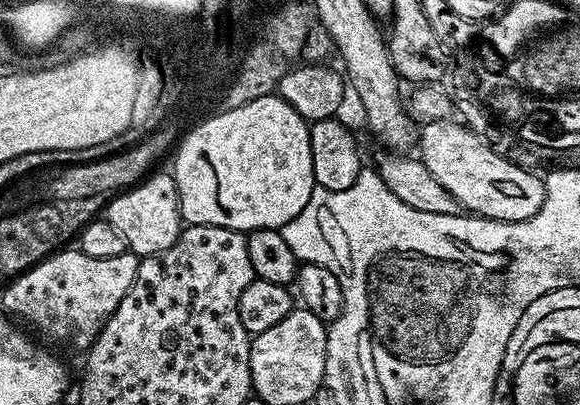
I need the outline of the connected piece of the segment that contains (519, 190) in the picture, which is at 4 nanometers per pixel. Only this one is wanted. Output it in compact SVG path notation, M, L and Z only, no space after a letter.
M438 119L422 124L417 135L417 155L425 169L437 177L449 193L459 202L460 208L485 219L499 219L502 223L516 223L531 219L541 209L547 196L547 184L534 174L534 170L518 167L494 151L470 127L451 119Z

